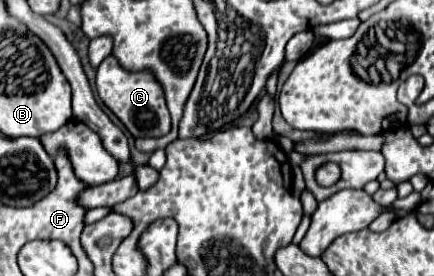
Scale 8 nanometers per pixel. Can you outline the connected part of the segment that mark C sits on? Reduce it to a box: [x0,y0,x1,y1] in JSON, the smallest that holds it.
[95,56,171,138]

